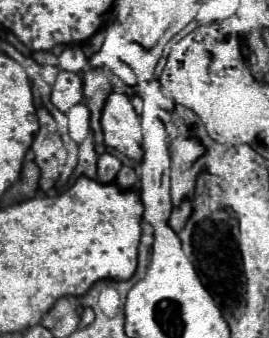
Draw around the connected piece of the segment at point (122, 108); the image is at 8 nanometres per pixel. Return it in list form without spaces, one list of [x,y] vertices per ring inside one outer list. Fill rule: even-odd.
[[[111,93],[103,111],[105,143],[121,155],[141,163],[143,159],[143,131],[127,95]]]

